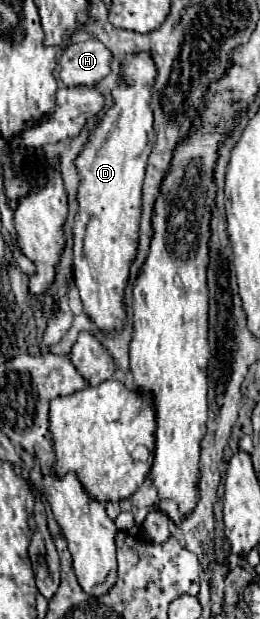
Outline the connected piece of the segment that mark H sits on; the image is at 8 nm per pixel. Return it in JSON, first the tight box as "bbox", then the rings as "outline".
{"bbox":[59,39,111,85],"outline":[[[97,39],[75,41],[61,53],[59,65],[65,85],[95,85],[111,73],[111,51]]]}

